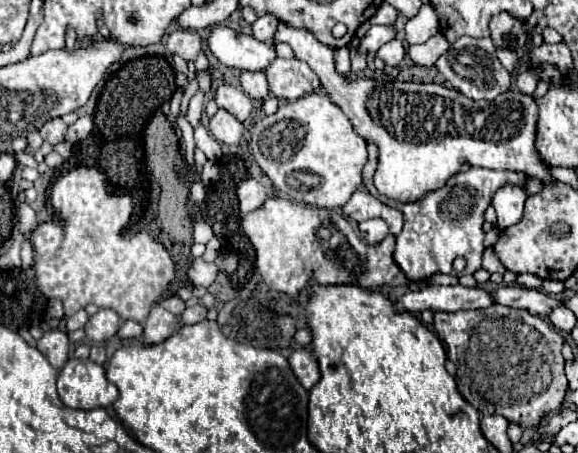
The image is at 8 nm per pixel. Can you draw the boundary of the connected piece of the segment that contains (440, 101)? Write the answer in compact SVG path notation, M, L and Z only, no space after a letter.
M280 22L274 36L274 44L278 42L290 44L296 58L304 60L316 72L330 100L344 110L354 130L366 142L376 142L380 160L374 186L386 198L416 202L430 190L444 186L464 162L494 170L526 172L542 184L556 182L534 148L538 106L532 96L508 90L490 102L474 102L442 84L388 82L360 76L346 78L334 70L334 50L320 44L312 32Z

